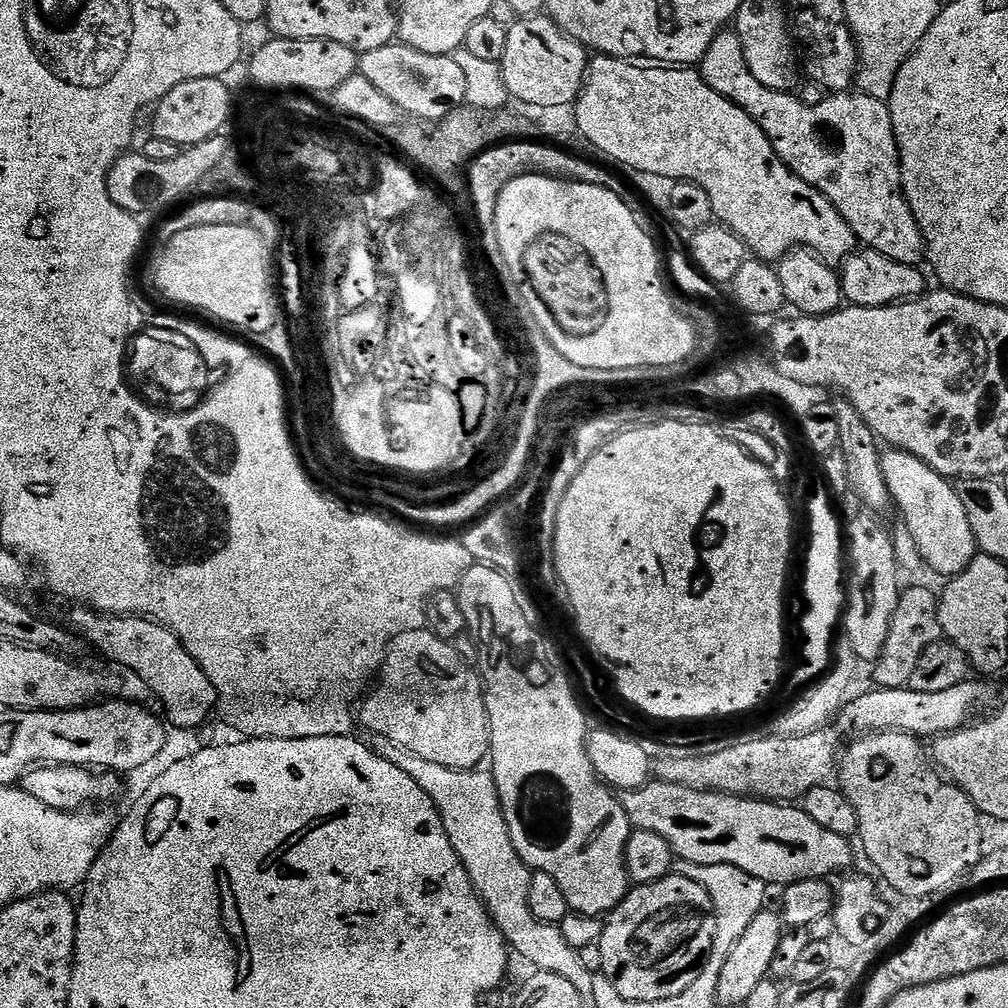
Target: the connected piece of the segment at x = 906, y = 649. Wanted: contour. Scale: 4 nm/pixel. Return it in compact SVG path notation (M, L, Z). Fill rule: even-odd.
M905 587L900 593L898 610L894 610L894 622L890 622L890 634L886 634L886 646L874 661L875 683L882 688L907 688L910 674L914 674L914 666L918 658L922 658L926 646L941 638L940 602L937 593L932 593L928 588Z

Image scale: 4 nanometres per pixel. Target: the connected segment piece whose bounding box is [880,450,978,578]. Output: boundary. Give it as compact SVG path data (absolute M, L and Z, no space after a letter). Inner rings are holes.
M888 450L881 455L880 461L886 486L895 507L900 507L904 515L903 523L917 543L921 561L943 578L951 578L966 570L978 549L974 530L970 530L970 518L966 518L966 506L962 506L962 498L958 498L955 487L909 452Z

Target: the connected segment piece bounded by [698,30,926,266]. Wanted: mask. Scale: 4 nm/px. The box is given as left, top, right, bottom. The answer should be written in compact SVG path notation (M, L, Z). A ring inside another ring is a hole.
M725 30L716 35L714 42L710 44L710 50L706 50L706 54L701 58L698 71L701 78L706 82L706 86L710 86L710 90L722 94L722 98L734 102L746 114L750 114L750 118L754 118L754 122L758 122L758 126L766 134L766 138L770 138L770 142L778 154L778 158L782 158L784 165L794 174L798 174L798 178L802 178L802 182L814 186L814 190L818 190L832 203L838 214L851 226L852 233L856 235L857 241L859 241L865 249L881 252L886 258L897 260L903 264L915 264L920 266L925 263L926 245L924 243L924 236L920 232L920 223L914 218L914 214L908 205L908 200L904 196L904 179L902 178L902 170L900 169L900 147L896 141L896 135L894 134L892 115L885 101L879 100L878 98L870 98L865 92L859 90L849 90L847 92L825 95L824 100L819 102L818 106L808 106L800 101L799 95L793 94L792 92L775 92L774 90L770 90L766 86L762 86L762 82L758 82L758 78L754 78L754 74L750 74L750 66L746 66L746 54L742 50L742 42L734 30Z

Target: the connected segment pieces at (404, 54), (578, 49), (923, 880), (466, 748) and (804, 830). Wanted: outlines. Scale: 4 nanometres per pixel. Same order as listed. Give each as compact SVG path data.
M393 42L378 50L359 53L358 72L370 78L371 84L382 90L382 94L408 118L441 120L466 104L466 74L462 74L462 66L458 66L452 54L435 56L414 50L409 44Z
M525 16L511 25L506 38L506 54L500 60L502 78L513 101L530 106L558 106L564 110L575 105L584 89L590 63L589 49L560 31L551 16Z
M873 732L861 735L852 742L849 748L847 745L839 761L838 784L858 814L858 840L864 843L869 862L884 875L885 882L894 891L901 892L901 897L944 892L985 855L980 809L961 788L937 771L929 753L927 756L920 745L923 743L908 732Z
M427 630L398 634L398 638L394 638L392 643L388 645L388 651L384 654L384 659L381 663L378 679L375 681L375 684L376 689L369 694L368 701L364 704L364 709L362 709L361 712L359 709L358 712L359 723L361 720L361 722L372 731L372 734L385 736L386 739L396 745L396 747L410 750L414 754L418 754L418 758L426 758L426 762L434 762L438 766L446 766L447 768L476 770L483 765L480 764L483 760L485 763L485 761L489 759L490 749L492 747L492 731L490 730L488 711L486 710L486 702L484 701L484 685L481 677L458 656L449 641L438 638L433 632Z
M656 778L641 788L625 791L622 803L633 829L641 828L650 830L650 834L662 834L673 853L685 864L734 866L738 870L746 870L746 874L758 878L765 886L823 880L831 877L831 872L849 871L847 868L852 864L853 841L842 834L834 834L834 830L826 830L826 826L818 826L818 822L814 822L814 818L810 818L803 807L788 802L773 802L768 798L732 796L728 792L703 792L674 784L668 778L663 779Z

